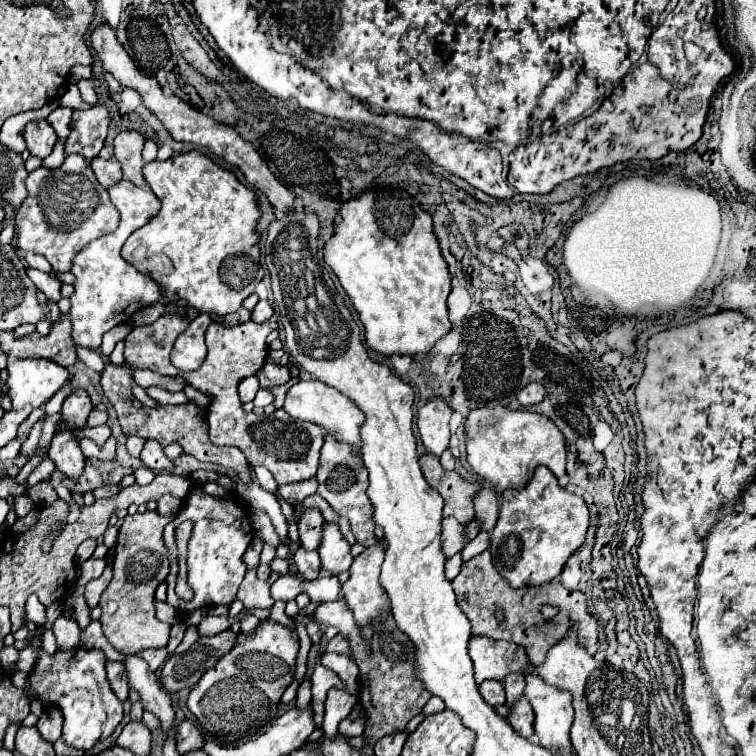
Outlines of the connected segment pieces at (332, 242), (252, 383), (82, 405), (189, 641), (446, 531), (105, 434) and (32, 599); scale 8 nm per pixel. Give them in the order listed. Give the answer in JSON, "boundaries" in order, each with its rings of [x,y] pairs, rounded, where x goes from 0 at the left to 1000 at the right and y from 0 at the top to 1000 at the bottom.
{"boundaries":[[[[496,245],[480,253],[472,263],[456,269],[448,282],[454,284],[454,295],[430,321],[427,343],[448,366],[451,380],[472,409],[475,422],[483,430],[485,456],[496,467],[504,467],[509,472],[565,470],[575,459],[575,454],[589,446],[599,433],[591,411],[597,364],[581,332],[581,321],[573,311],[567,282],[562,282],[544,258],[520,250],[501,250]]],[[[340,496],[324,499],[324,501],[316,507],[316,525],[319,525],[319,533],[335,530],[335,525],[337,525],[340,517],[343,517],[343,501],[340,501]]],[[[112,517],[94,520],[81,538],[81,554],[75,560],[75,570],[81,570],[81,565],[89,565],[89,567],[112,565],[120,541],[123,541],[123,536]]],[[[261,827],[247,829],[243,837],[243,843],[235,856],[231,858],[230,865],[241,866],[242,864],[245,864],[245,861],[249,861],[261,848],[261,845],[263,845],[263,843],[265,841],[261,835]]],[[[602,684],[586,687],[586,702],[583,702],[583,726],[589,737],[599,737],[599,731],[610,729],[612,724],[612,694]]],[[[138,561],[127,566],[112,565],[108,567],[99,567],[98,574],[101,578],[115,578],[127,583],[130,589],[136,589],[147,577],[147,567]]],[[[38,787],[36,798],[33,798],[33,813],[38,821],[44,821],[46,827],[57,827],[60,819],[60,800],[54,800],[54,795],[49,792],[49,787]]]]}

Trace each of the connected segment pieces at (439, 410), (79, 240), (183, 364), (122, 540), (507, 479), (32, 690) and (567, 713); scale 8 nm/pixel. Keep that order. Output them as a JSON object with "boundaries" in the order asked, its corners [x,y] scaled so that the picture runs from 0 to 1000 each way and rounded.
{"boundaries":[[[[573,528],[562,533],[552,546],[552,565],[557,583],[562,594],[573,602],[583,602],[594,589],[594,554],[597,554],[597,538],[583,530]]],[[[91,205],[86,216],[65,226],[52,221],[52,271],[28,271],[22,279],[22,329],[28,335],[54,335],[73,358],[94,358],[99,337],[120,319],[144,311],[157,298],[157,282],[142,250],[131,245],[126,229],[110,208]]],[[[266,414],[261,422],[253,425],[250,435],[234,448],[226,467],[231,485],[237,485],[239,491],[255,491],[269,480],[274,468],[271,438],[276,427],[279,427],[279,419]]],[[[181,676],[179,681],[168,681],[160,700],[157,700],[155,718],[152,718],[152,737],[149,737],[149,766],[134,787],[131,803],[136,806],[136,811],[134,811],[131,821],[136,824],[136,837],[144,845],[144,851],[160,864],[181,864],[189,858],[213,858],[213,856],[221,856],[221,851],[224,851],[226,827],[213,824],[205,816],[205,800],[202,800],[205,776],[213,769],[218,769],[218,763],[224,758],[224,731],[221,731],[216,713],[213,713],[216,697],[224,689],[229,689],[229,681],[213,684],[208,676]]],[[[671,538],[628,541],[620,546],[615,557],[615,575],[618,575],[618,612],[623,623],[636,634],[642,634],[647,642],[652,642],[657,655],[663,655],[668,647],[692,647],[702,636],[713,615],[724,615],[734,631],[747,628],[747,578],[721,549],[702,546],[697,541],[676,544]]],[[[44,840],[36,845],[36,856],[49,858],[52,872],[38,893],[38,909],[33,919],[49,925],[57,933],[70,933],[83,943],[83,980],[91,988],[120,993],[134,978],[144,975],[163,951],[163,933],[144,909],[139,893],[139,866],[134,858],[75,858],[70,866],[57,861],[57,840]]],[[[700,890],[694,922],[708,940],[708,972],[718,988],[753,988],[753,962],[758,954],[755,922],[747,914],[721,906],[716,896]]]]}

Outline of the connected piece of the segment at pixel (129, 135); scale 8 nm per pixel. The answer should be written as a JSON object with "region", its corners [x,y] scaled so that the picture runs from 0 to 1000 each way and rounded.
{"region":[[[160,173],[152,181],[152,210],[163,218],[165,234],[179,242],[181,247],[194,247],[194,239],[189,237],[189,210],[187,200],[192,192],[192,181],[181,173]]]}

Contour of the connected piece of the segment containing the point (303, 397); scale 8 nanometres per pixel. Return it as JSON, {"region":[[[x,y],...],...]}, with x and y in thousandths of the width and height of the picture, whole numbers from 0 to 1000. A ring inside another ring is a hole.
{"region":[[[417,501],[390,507],[377,522],[374,541],[388,554],[403,554],[403,557],[414,557],[414,560],[427,562],[433,573],[440,573],[443,578],[448,578],[451,583],[467,589],[475,597],[475,589],[478,589],[478,583],[475,583],[475,562],[480,557],[480,546],[459,525],[454,525],[446,515],[435,512],[433,507],[425,507],[425,504],[417,504]]]}

